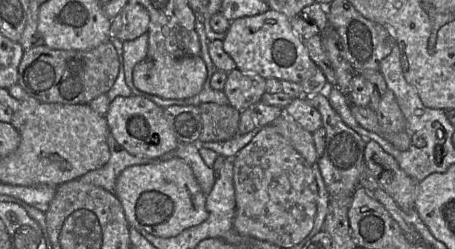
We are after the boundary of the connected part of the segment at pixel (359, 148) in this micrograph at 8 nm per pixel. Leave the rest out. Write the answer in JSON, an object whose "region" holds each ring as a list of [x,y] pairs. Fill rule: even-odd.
{"region":[[[320,93],[307,95],[306,101],[321,114],[322,127],[326,131],[324,152],[316,161],[325,187],[330,196],[353,195],[353,192],[359,186],[360,174],[363,167],[365,167],[365,140],[343,122],[338,113],[332,108],[326,96]]]}

